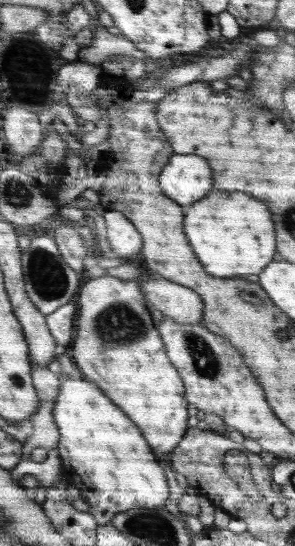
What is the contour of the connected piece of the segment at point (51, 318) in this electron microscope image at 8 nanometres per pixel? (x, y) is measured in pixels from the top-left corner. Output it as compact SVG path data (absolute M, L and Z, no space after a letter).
M76 298L57 308L55 312L46 316L46 324L54 335L59 349L69 349L75 333L75 321L78 315L78 303Z

